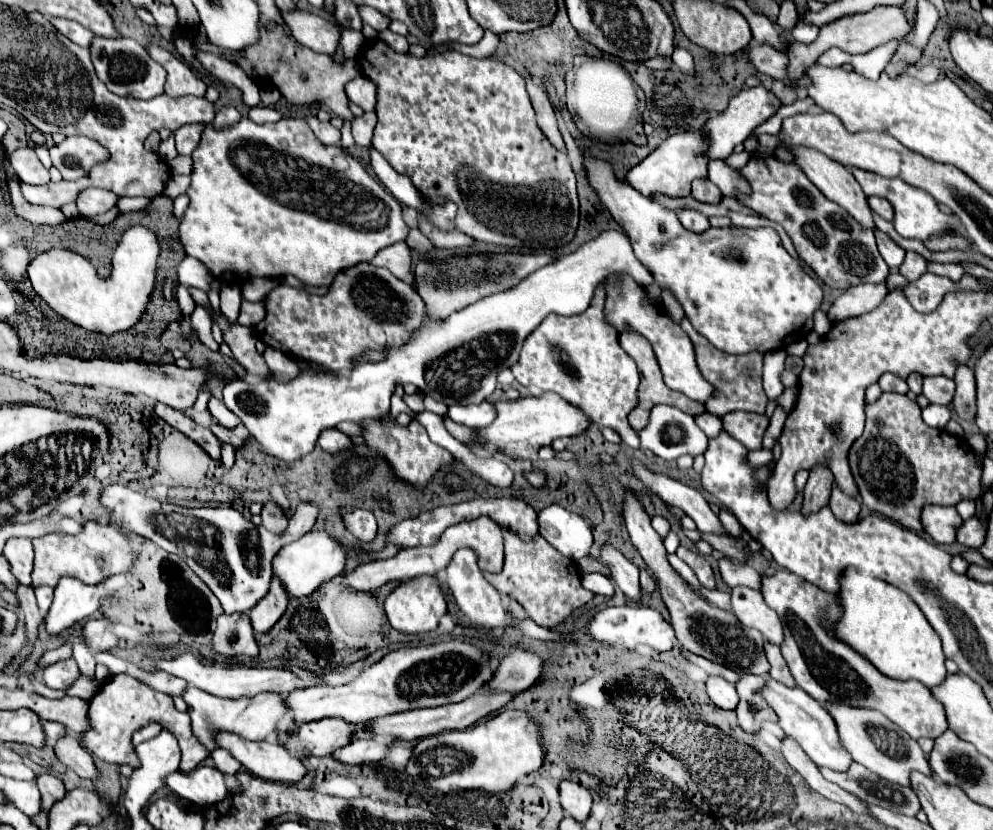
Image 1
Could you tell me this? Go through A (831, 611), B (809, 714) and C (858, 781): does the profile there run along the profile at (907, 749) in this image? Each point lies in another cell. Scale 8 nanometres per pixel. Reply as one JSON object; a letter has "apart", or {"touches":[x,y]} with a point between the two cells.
{"A":{"touches":[876,710]},"B":{"touches":[838,733]},"C":{"touches":[881,776]}}

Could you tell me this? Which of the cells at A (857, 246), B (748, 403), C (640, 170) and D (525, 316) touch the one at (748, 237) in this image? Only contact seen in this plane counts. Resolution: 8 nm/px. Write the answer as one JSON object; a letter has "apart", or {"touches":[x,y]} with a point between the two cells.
{"A":{"touches":[812,273]},"B":{"touches":[713,344]},"C":{"touches":[636,189]},"D":{"touches":[638,258]}}

